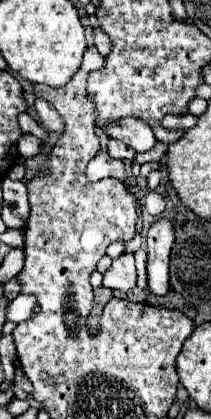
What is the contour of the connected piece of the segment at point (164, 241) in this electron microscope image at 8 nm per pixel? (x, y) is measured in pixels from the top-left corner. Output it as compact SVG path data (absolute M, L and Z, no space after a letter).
M160 217L158 221L154 221L146 235L148 289L156 295L166 295L168 291L168 261L174 239L174 221L168 217Z

